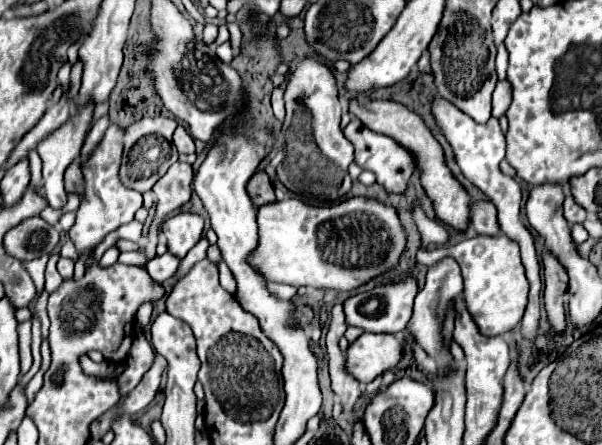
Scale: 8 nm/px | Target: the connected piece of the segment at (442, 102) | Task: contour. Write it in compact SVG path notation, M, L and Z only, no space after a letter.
M436 99L432 105L432 113L436 117L436 123L444 129L444 135L454 149L456 163L460 165L464 177L470 183L474 183L496 205L498 223L500 223L500 229L504 231L504 235L520 243L522 265L526 267L526 277L530 281L530 299L528 299L528 307L526 307L526 313L520 323L520 335L526 341L534 341L538 337L538 321L540 321L540 259L534 249L534 239L532 239L530 231L524 227L522 217L520 217L520 203L522 203L520 185L512 177L504 175L498 167L498 163L504 159L504 153L506 153L506 139L500 129L500 123L496 117L492 117L492 119L488 119L488 123L480 125L472 117L468 117L466 113L462 113L454 105L450 105L446 99Z

